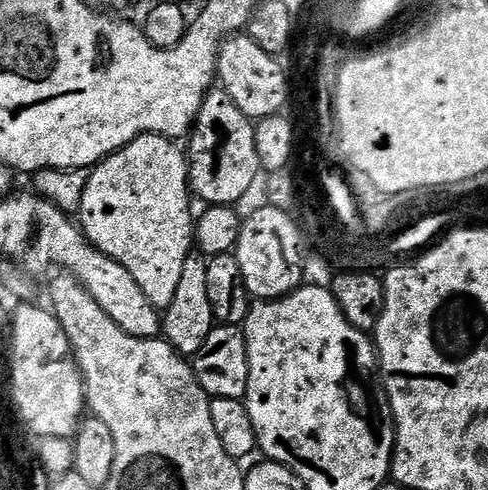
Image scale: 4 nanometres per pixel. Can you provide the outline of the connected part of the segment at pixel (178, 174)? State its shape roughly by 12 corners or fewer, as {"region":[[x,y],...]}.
{"region":[[139,133],[88,170],[85,238],[153,308],[195,245],[189,166]]}

